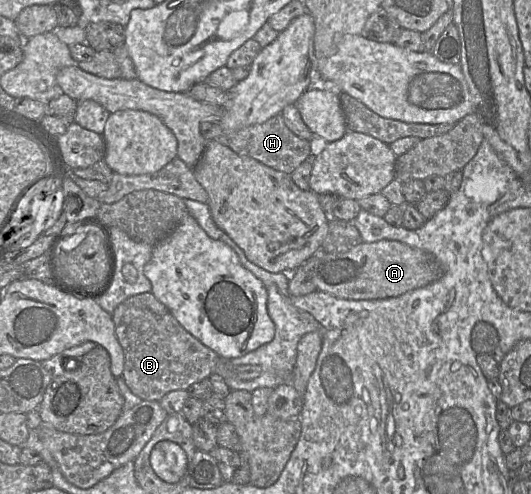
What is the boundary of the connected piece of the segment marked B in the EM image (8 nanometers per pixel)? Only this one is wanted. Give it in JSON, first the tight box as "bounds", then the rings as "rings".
{"bounds":[112,292,221,401],"rings":[[[152,292],[129,297],[116,307],[112,318],[124,352],[122,377],[142,400],[159,401],[168,392],[187,390],[192,384],[209,378],[221,358],[190,334]]]}

